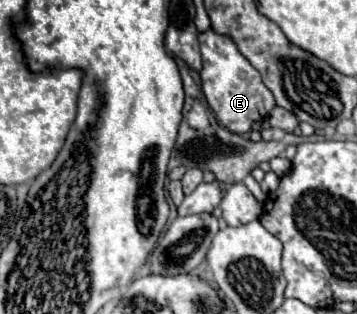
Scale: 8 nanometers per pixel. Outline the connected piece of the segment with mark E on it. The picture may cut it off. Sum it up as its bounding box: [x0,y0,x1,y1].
[200,29,276,133]

